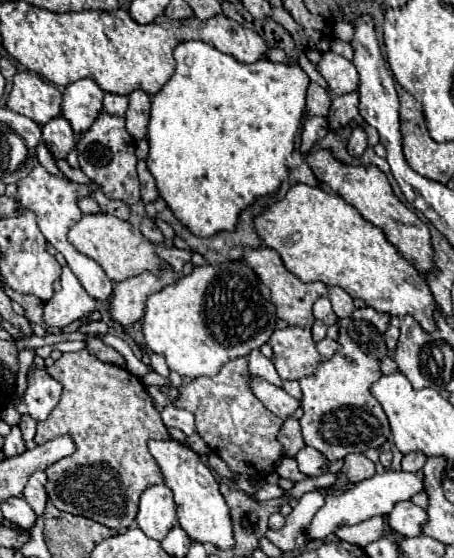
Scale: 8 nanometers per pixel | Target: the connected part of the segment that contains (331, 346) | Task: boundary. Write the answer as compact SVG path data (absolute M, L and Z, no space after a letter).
M322 339L320 343L316 343L316 349L320 351L322 359L326 361L326 359L330 359L330 357L336 353L336 349L338 349L338 343L336 343L336 341L332 341L332 339Z

